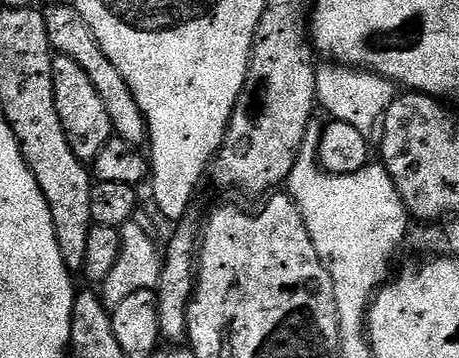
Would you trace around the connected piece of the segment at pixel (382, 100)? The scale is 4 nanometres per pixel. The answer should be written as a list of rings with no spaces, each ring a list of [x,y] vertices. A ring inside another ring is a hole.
[[[345,66],[318,68],[318,104],[330,115],[331,121],[356,126],[360,134],[368,138],[379,131],[380,125],[390,105],[396,99],[396,85],[393,80],[377,76],[372,70],[359,70]]]

